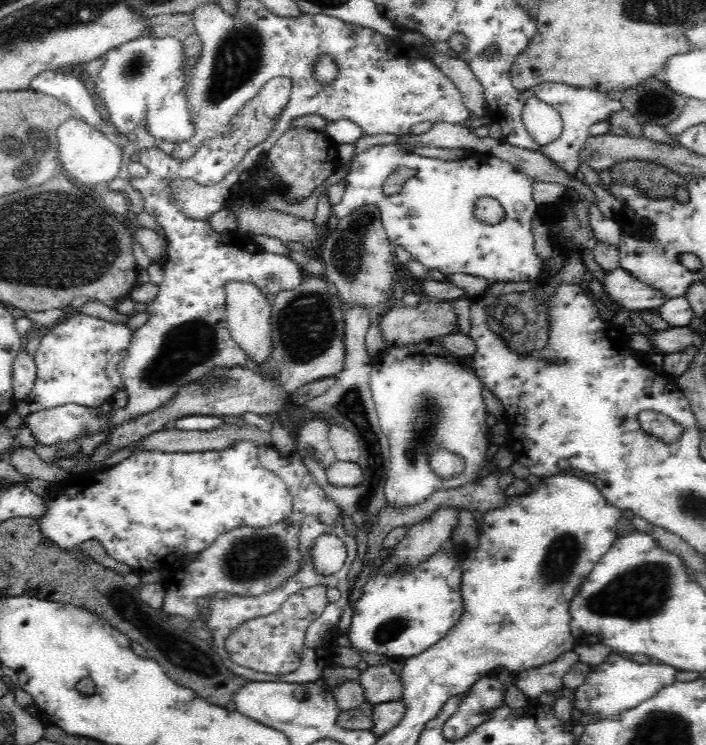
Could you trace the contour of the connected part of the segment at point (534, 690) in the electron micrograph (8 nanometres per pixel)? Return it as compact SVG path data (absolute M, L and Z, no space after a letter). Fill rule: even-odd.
M574 650L566 652L561 658L553 662L518 674L519 685L516 688L524 692L531 700L536 700L544 692L556 695L564 688L562 677L578 662L579 657Z

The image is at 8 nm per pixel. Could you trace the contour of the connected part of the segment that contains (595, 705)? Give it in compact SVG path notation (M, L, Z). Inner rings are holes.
M616 654L606 656L604 662L591 668L584 684L574 691L576 710L580 711L580 723L584 726L593 715L618 715L621 711L639 706L659 693L664 686L672 685L678 679L676 674L680 673L667 663L632 662Z

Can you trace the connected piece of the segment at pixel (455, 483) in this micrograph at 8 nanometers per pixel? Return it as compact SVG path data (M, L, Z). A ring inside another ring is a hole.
M434 337L404 346L393 344L386 347L372 358L368 384L381 430L390 443L390 470L384 488L387 504L400 508L420 504L436 491L455 489L473 482L476 471L482 465L490 463L486 461L490 430L486 424L486 404L482 400L482 381L474 376L460 355L454 356L452 351L446 350L442 338ZM439 449L464 460L465 469L460 474L445 479L431 466L431 455Z

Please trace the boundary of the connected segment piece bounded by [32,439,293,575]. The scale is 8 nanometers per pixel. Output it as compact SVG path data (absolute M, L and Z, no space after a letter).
M246 439L237 440L235 443L230 443L228 447L221 448L220 450L185 453L140 450L139 453L131 454L114 467L88 470L80 475L70 476L65 482L55 485L53 491L46 494L44 498L48 498L50 501L50 504L47 505L48 512L46 516L32 519L39 522L40 530L49 539L52 539L52 542L55 542L59 547L63 547L64 550L70 550L72 547L78 547L79 544L94 539L100 542L100 545L104 546L104 549L108 551L108 554L112 555L112 558L131 566L133 572L139 575L161 568L165 563L174 563L185 554L198 554L201 550L208 548L220 534L234 530L239 526L244 525L253 529L263 529L278 524L278 522L282 522L284 518L290 516L293 509L292 497L284 481L260 464L258 446Z

